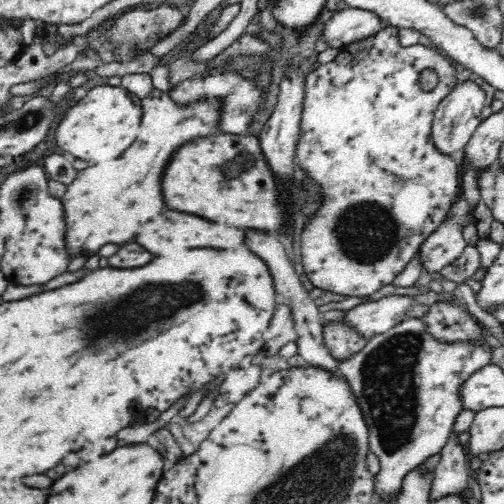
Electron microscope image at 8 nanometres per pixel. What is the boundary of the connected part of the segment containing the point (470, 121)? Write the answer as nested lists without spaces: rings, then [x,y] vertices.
[[[468,81],[457,84],[454,90],[451,90],[451,93],[442,99],[436,109],[431,128],[434,147],[440,153],[450,155],[456,150],[462,151],[462,148],[466,146],[466,143],[481,123],[480,112],[484,108],[484,98],[484,90],[478,84]]]

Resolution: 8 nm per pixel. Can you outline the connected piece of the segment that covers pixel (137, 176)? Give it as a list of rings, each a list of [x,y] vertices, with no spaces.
[[[152,89],[152,92],[141,100],[142,118],[138,136],[134,138],[132,146],[128,146],[120,158],[104,163],[90,164],[86,169],[79,172],[76,179],[67,187],[66,193],[61,200],[65,218],[65,244],[70,260],[77,256],[86,257],[88,254],[98,254],[100,246],[114,242],[122,244],[128,242],[136,236],[136,232],[156,214],[162,212],[164,202],[160,194],[160,180],[162,180],[162,170],[169,164],[170,156],[174,150],[180,148],[182,144],[202,138],[210,134],[218,134],[216,122],[220,118],[220,103],[216,99],[206,99],[196,101],[191,105],[178,105],[170,99],[170,95]]]

